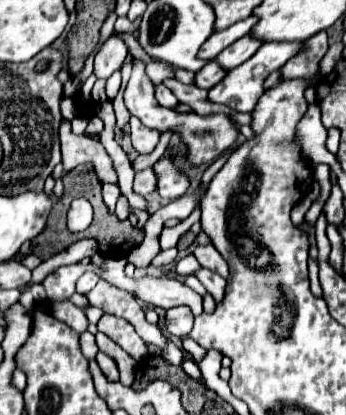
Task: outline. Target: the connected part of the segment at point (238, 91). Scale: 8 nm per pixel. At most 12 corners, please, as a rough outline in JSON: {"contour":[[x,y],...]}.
{"contour":[[266,42],[210,88],[210,100],[250,112],[270,72],[302,48]]}

